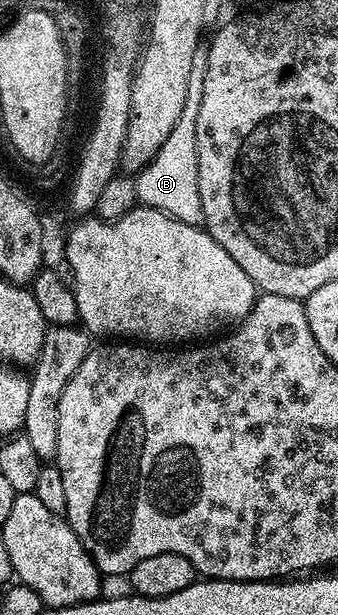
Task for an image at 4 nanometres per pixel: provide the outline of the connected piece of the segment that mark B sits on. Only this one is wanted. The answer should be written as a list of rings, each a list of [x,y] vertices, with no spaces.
[[[200,48],[192,60],[192,72],[188,72],[188,96],[184,96],[184,112],[176,120],[176,128],[160,144],[160,152],[143,170],[137,171],[134,187],[138,202],[164,212],[189,226],[201,227],[202,205],[198,183],[198,157],[196,156],[196,116],[200,116],[200,99],[204,97],[206,75],[206,50]]]

